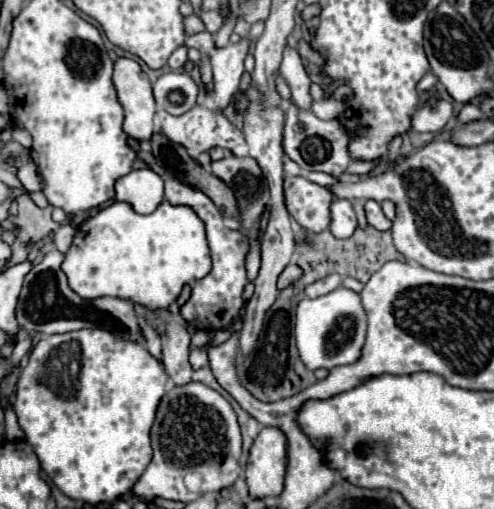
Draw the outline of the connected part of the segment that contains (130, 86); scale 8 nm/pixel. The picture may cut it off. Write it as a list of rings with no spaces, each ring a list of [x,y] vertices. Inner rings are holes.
[[[117,58],[113,84],[125,110],[123,130],[135,140],[149,140],[153,134],[155,100],[147,74],[135,60]]]

